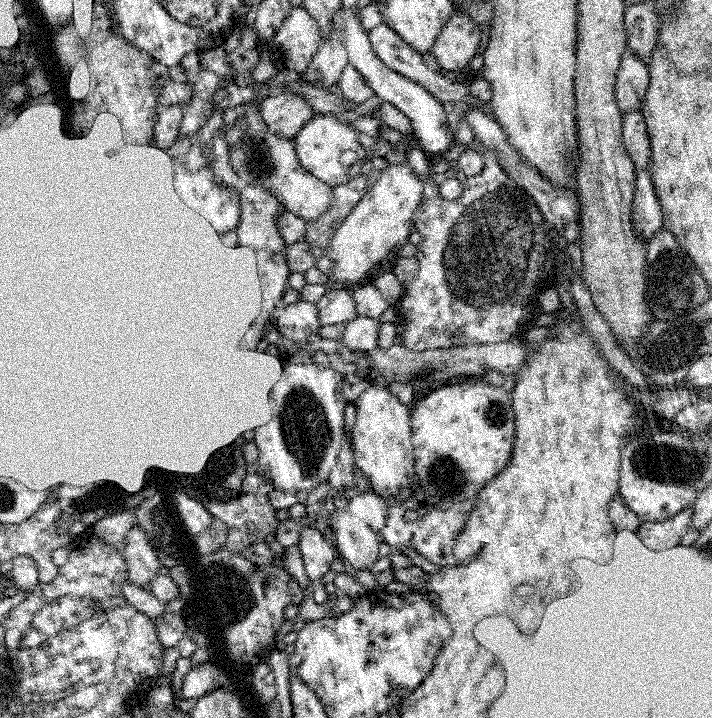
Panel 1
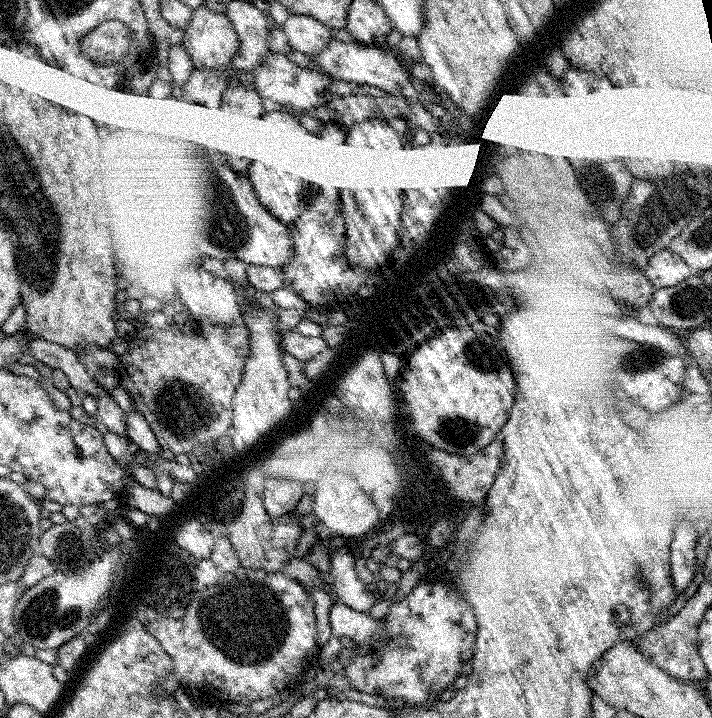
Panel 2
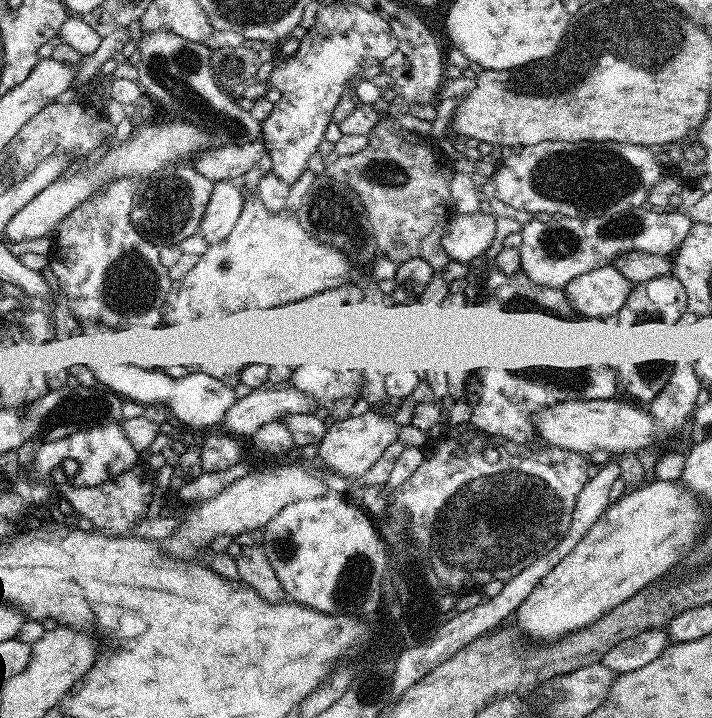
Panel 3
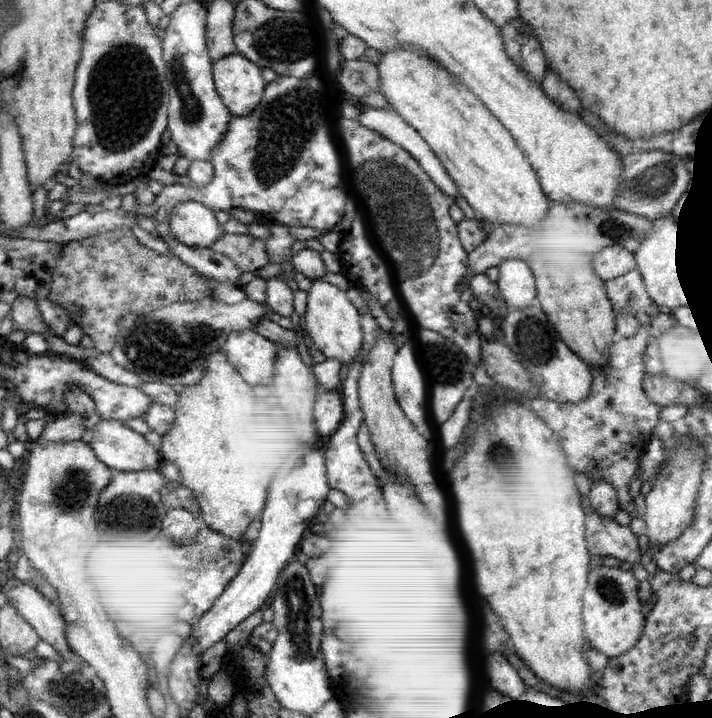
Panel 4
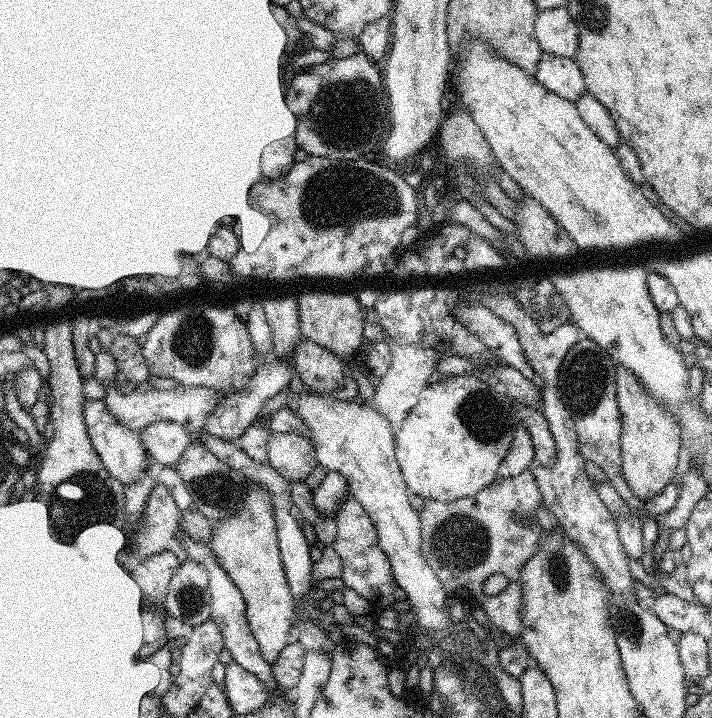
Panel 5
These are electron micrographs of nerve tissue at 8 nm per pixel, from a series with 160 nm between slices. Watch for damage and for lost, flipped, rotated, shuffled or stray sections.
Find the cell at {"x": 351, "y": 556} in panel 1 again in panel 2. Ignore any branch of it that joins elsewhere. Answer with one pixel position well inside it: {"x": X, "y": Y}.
{"x": 340, "y": 502}

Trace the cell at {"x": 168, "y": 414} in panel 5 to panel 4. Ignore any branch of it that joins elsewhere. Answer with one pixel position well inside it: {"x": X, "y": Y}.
{"x": 69, "y": 429}

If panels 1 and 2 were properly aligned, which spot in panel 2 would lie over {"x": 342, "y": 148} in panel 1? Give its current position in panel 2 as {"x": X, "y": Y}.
{"x": 303, "y": 186}

